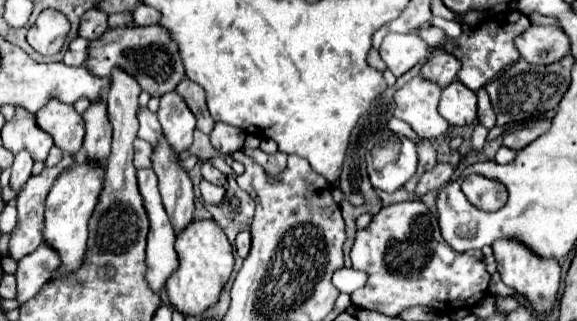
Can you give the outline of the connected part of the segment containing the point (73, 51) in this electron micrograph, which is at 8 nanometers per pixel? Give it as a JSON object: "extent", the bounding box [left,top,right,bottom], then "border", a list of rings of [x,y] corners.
{"extent":[62,38,88,66],"border":[[[84,38],[72,40],[68,44],[68,50],[66,50],[62,62],[68,66],[82,66],[86,62],[86,54],[88,54],[86,48],[88,48],[88,40],[84,40]]]}

